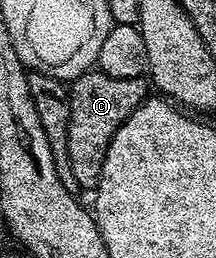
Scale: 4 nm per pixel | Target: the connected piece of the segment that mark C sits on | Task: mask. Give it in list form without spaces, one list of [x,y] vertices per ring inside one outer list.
[[[92,70],[70,81],[69,91],[69,170],[73,170],[73,178],[80,189],[83,187],[94,190],[99,187],[101,166],[113,134],[117,134],[117,130],[126,122],[129,114],[133,114],[133,110],[137,110],[137,106],[141,106],[144,100],[148,99],[149,84],[143,76],[113,78],[104,72]]]

